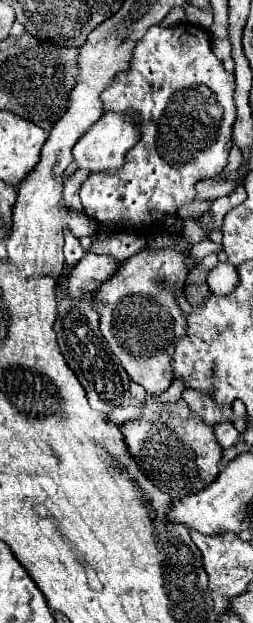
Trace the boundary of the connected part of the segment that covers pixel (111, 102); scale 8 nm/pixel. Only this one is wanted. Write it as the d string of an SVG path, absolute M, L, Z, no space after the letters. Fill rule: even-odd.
M176 24L176 26L170 26L170 28L164 28L164 26L152 26L146 36L136 44L134 48L134 56L132 56L132 64L130 64L130 72L124 72L124 74L118 74L118 78L114 80L114 84L110 88L106 88L106 92L102 92L102 102L104 102L104 110L138 110L142 114L142 122L140 122L140 130L142 130L142 138L140 142L130 148L124 156L124 164L118 168L118 170L106 170L106 172L94 172L88 176L88 180L82 184L80 188L80 200L82 200L82 206L86 210L86 214L90 218L94 218L96 222L104 224L104 226L110 226L110 224L162 224L168 216L176 216L178 214L178 208L184 206L184 204L190 204L194 200L194 184L200 182L200 180L206 180L206 178L214 178L216 174L220 174L226 164L228 164L228 152L230 152L230 146L232 146L232 124L236 120L236 104L234 104L234 74L226 72L222 62L214 56L212 52L212 46L210 46L210 34L208 30L202 30L200 26L194 26L194 24Z

